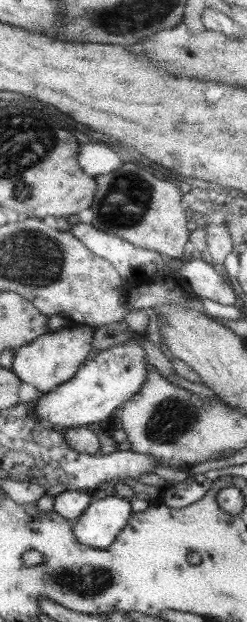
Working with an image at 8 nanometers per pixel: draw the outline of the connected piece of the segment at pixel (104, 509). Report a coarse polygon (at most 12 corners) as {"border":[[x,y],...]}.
{"border":[[110,492],[73,524],[80,543],[108,549],[133,514]]}

